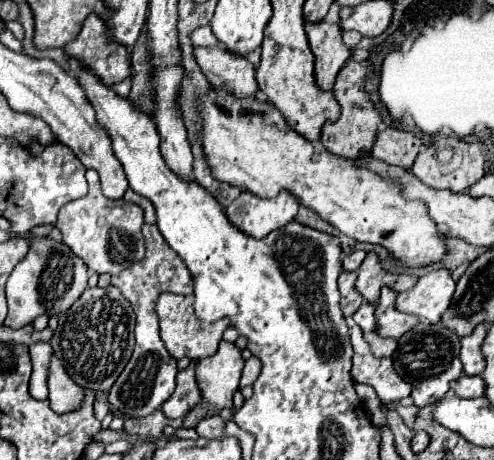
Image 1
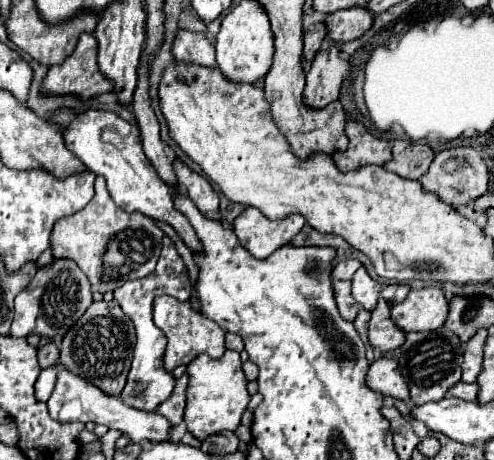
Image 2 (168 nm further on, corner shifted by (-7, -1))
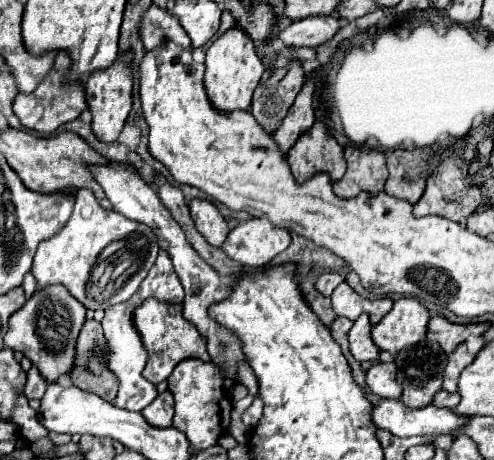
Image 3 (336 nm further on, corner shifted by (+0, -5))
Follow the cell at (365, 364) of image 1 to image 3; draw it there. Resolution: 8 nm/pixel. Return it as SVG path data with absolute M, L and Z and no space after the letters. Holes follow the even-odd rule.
M376 362L368 372L366 372L366 386L370 388L370 392L374 392L376 396L382 398L394 398L398 400L402 390L396 382L396 366L394 362Z

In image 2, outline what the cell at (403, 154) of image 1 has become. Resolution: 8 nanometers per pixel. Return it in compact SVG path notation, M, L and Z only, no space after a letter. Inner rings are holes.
M395 140L393 142L393 160L385 164L385 170L399 174L401 178L419 180L433 162L433 150L421 142Z

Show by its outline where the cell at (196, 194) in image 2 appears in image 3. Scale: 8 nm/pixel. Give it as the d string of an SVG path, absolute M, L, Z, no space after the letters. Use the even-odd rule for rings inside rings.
M192 198L188 202L190 206L190 214L192 214L192 220L198 228L198 232L212 244L212 246L222 246L226 236L228 236L228 226L224 222L224 218L220 216L218 208L208 202L208 200L202 200L202 198Z

